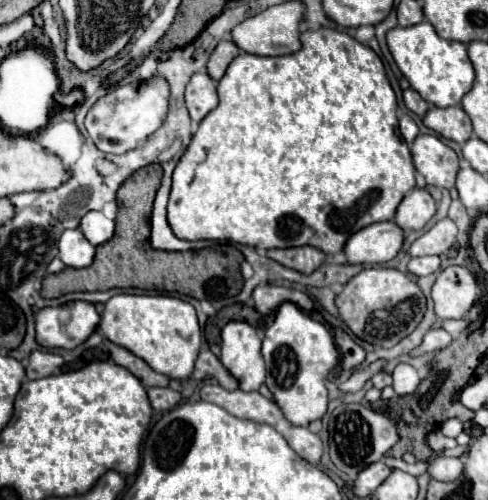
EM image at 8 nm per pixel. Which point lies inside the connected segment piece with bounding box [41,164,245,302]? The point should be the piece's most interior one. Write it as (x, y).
(128, 261)

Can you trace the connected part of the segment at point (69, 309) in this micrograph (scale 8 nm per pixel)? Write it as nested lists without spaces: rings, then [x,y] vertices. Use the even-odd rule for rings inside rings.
[[[75,300],[55,308],[43,308],[35,316],[37,342],[43,348],[77,348],[97,328],[99,314],[93,304]]]

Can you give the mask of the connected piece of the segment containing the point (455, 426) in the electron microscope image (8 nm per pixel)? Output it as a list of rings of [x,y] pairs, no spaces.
[[[451,418],[451,420],[447,420],[447,422],[441,424],[441,430],[443,430],[445,436],[449,436],[449,438],[457,438],[457,434],[463,430],[463,424],[461,424],[457,418]]]

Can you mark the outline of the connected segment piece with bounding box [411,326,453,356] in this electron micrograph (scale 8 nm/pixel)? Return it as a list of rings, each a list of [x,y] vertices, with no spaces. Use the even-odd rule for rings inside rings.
[[[439,326],[439,328],[433,328],[433,330],[429,330],[429,332],[425,334],[421,346],[417,346],[417,348],[411,352],[411,356],[433,354],[433,352],[437,352],[437,350],[449,346],[451,342],[453,342],[453,336],[451,336],[447,330],[443,330],[441,326]]]

